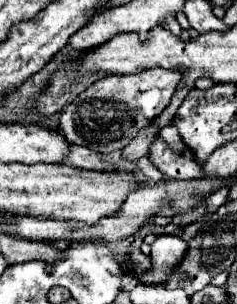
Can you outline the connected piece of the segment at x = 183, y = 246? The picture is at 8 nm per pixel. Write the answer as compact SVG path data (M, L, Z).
M159 235L155 239L155 243L151 247L151 255L149 255L151 269L143 277L137 277L137 281L141 285L163 285L169 279L169 275L173 273L173 269L179 265L179 261L185 257L185 253L187 253L187 243L181 237L177 237L177 235Z

